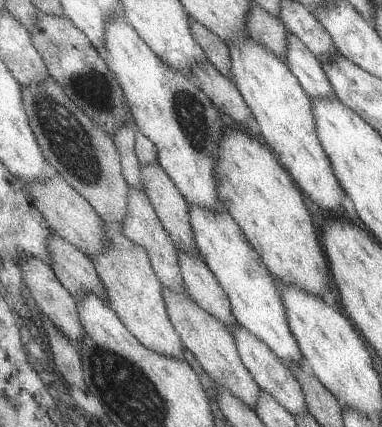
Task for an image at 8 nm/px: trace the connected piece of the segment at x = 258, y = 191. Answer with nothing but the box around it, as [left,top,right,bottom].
[215,129,330,298]

